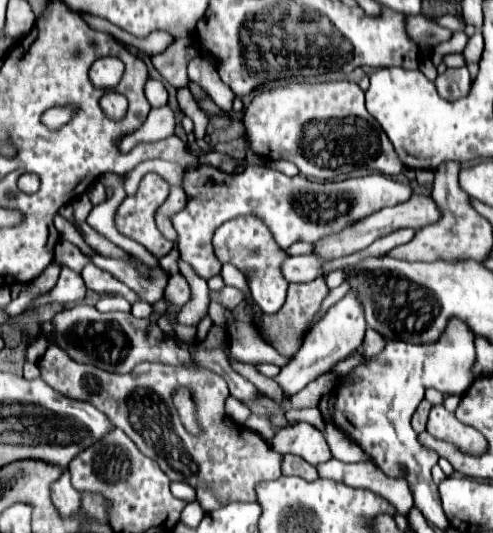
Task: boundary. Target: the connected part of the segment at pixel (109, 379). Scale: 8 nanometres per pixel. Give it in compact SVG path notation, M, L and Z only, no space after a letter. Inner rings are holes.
M50 321L43 322L41 329L50 341L50 349L38 361L40 377L58 393L74 399L86 401L98 407L114 427L120 427L136 447L150 459L154 459L160 469L172 481L186 481L196 491L196 501L204 511L214 507L224 507L232 501L252 503L256 499L254 485L266 479L278 479L280 455L260 439L254 431L244 425L234 423L226 411L224 401L230 395L226 381L206 367L170 367L162 363L140 363L134 371L126 375L108 373L94 365L76 363L66 357L54 343L54 327ZM178 387L188 387L194 395L194 405L198 407L200 435L190 435L182 421L178 421L178 411L174 407L174 391Z

